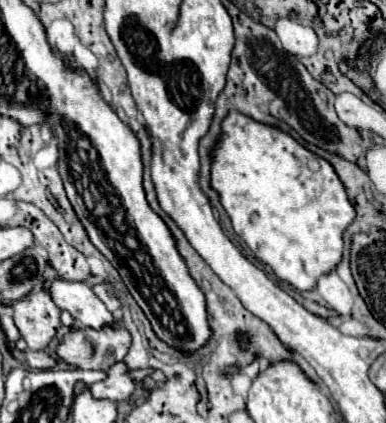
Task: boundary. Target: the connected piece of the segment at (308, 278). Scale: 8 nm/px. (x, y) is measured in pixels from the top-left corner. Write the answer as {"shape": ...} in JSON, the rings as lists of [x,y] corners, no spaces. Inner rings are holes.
{"shape":[[[229,110],[211,154],[211,188],[219,194],[233,230],[247,242],[259,260],[273,268],[279,280],[305,292],[317,284],[319,276],[331,272],[339,264],[343,254],[343,230],[355,218],[353,204],[349,202],[345,186],[341,186],[333,166],[301,146],[285,130],[257,122],[239,110]]]}

